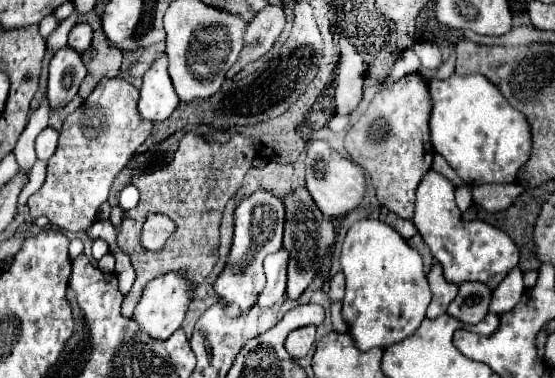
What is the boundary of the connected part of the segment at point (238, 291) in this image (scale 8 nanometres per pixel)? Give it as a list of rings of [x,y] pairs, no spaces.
[[[256,191],[238,203],[238,207],[234,209],[234,235],[230,255],[224,271],[212,285],[224,305],[238,305],[240,311],[248,311],[258,301],[258,295],[266,285],[262,263],[266,255],[276,253],[282,247],[282,227],[284,207],[280,203],[280,197],[266,191]]]

